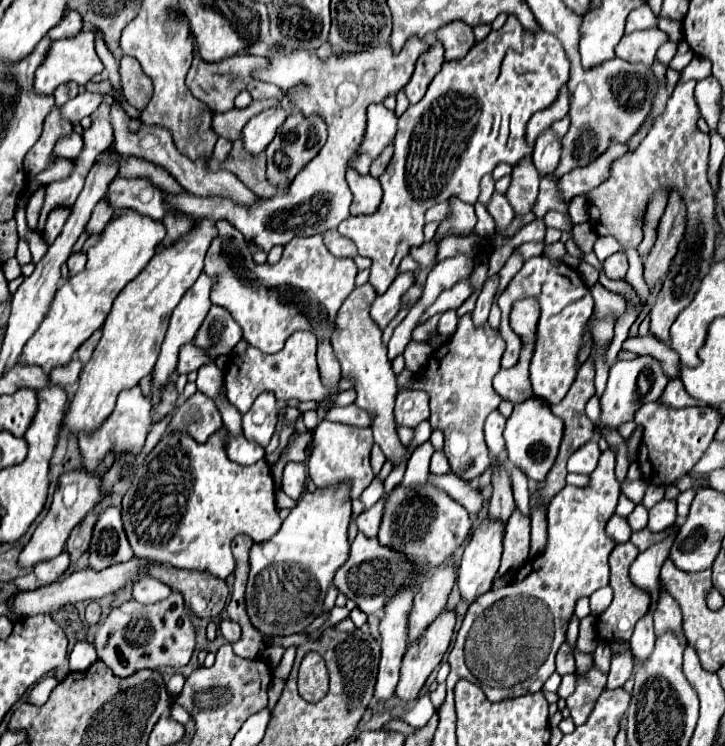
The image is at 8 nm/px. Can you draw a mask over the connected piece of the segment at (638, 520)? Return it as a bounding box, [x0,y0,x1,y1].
[628,504,648,530]

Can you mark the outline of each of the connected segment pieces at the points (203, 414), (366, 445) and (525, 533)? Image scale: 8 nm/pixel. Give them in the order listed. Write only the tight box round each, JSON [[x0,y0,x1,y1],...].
[[168,392,222,444],[308,422,374,498],[498,510,530,574]]

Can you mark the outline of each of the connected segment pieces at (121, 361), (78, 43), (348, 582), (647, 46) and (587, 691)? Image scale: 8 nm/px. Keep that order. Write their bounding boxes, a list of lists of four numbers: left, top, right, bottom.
[[64,218,216,434],[34,30,104,94],[332,534,410,614],[616,28,668,68],[566,666,606,726]]

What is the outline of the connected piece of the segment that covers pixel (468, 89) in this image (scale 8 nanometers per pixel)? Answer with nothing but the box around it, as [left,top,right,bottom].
[338,16,570,296]

